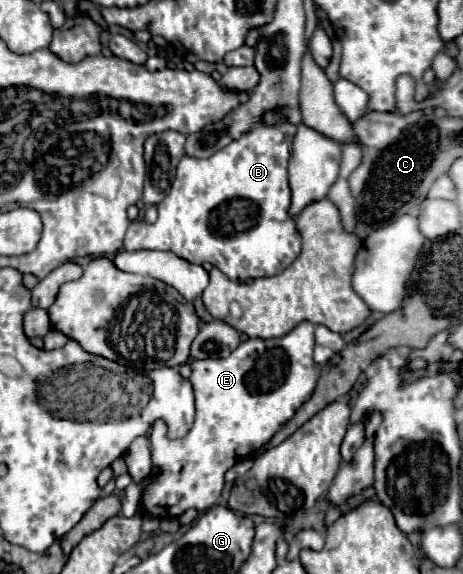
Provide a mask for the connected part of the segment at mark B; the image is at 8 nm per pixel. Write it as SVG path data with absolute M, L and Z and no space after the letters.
M280 123L280 125L274 125L274 127L258 125L256 129L244 133L240 139L232 141L230 145L226 145L224 149L220 149L218 153L214 153L214 155L208 157L208 159L190 159L190 157L180 159L178 171L176 171L176 179L174 179L174 183L172 183L172 189L170 189L170 193L166 195L166 199L162 199L162 203L158 203L158 219L156 219L152 225L146 223L144 219L132 221L130 227L128 227L126 239L124 239L126 251L138 251L138 249L160 249L160 251L166 251L166 249L170 249L172 253L176 253L180 259L186 259L188 263L194 263L194 265L210 263L210 265L218 267L218 269L220 269L226 277L230 277L232 281L244 281L244 279L252 279L252 277L272 277L272 275L282 273L282 271L300 255L300 249L302 249L302 237L300 237L300 233L298 233L298 229L296 229L296 221L294 221L294 217L288 213L288 209L290 209L288 159L290 159L290 153L292 153L294 135L296 135L296 125L294 125L294 123Z

